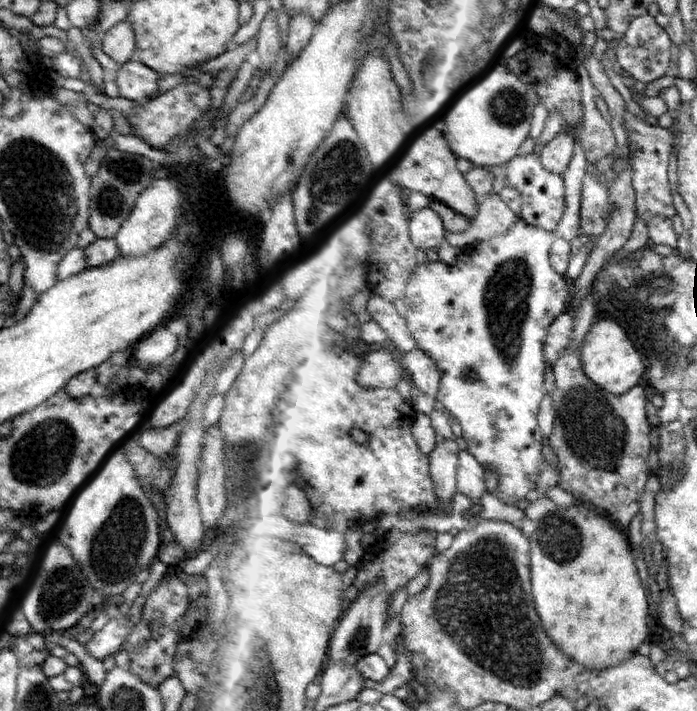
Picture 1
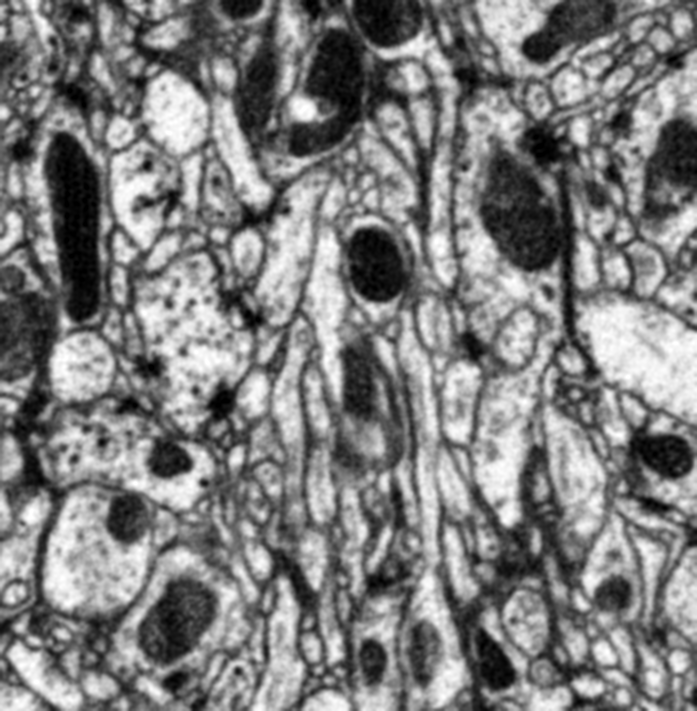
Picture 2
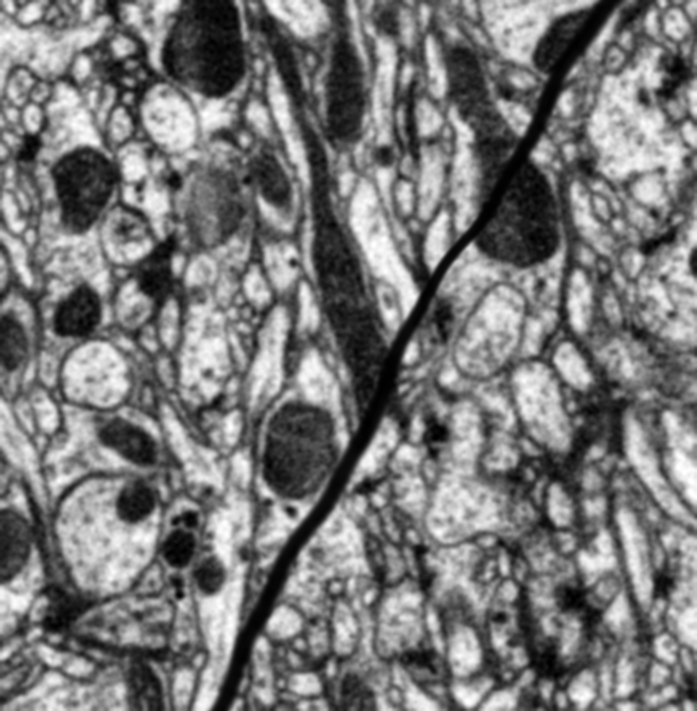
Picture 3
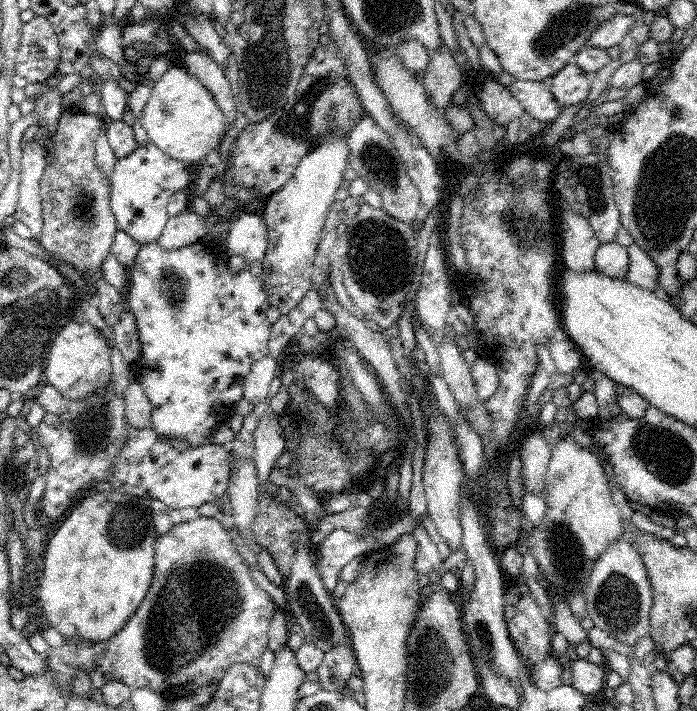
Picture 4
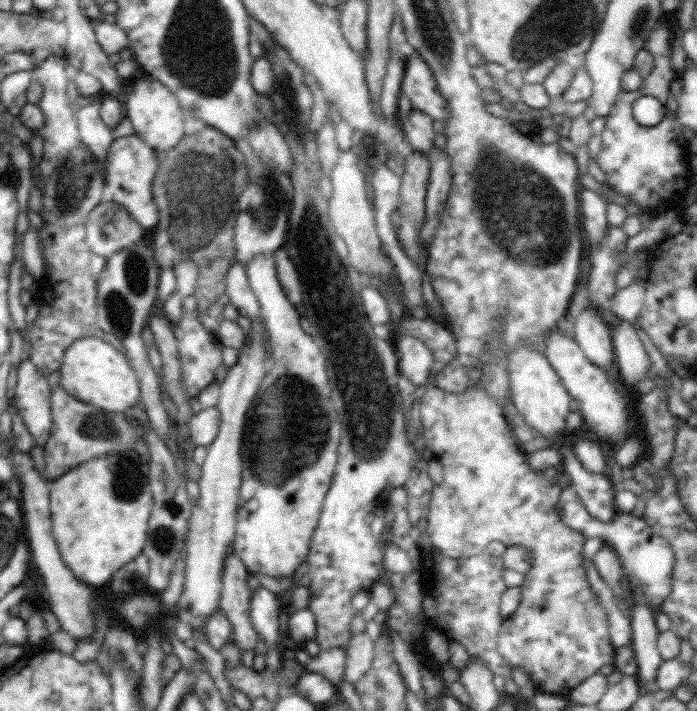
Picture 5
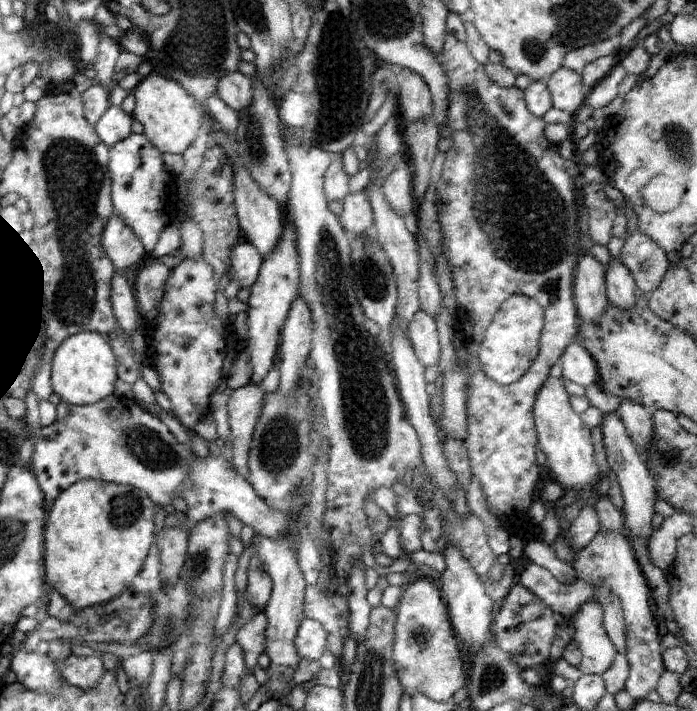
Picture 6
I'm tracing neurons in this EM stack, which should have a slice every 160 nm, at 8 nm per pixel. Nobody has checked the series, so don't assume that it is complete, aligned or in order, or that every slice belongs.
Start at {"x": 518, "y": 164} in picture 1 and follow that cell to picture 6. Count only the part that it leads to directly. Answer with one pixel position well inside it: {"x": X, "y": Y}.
{"x": 147, "y": 198}

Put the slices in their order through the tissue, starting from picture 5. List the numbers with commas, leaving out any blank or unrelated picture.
5, 3, 6, 2, 4, 1

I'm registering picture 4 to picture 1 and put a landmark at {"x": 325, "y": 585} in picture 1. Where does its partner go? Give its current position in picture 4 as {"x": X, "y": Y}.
{"x": 358, "y": 584}

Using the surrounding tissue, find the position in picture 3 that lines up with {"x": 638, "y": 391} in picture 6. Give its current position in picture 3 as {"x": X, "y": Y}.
{"x": 629, "y": 386}

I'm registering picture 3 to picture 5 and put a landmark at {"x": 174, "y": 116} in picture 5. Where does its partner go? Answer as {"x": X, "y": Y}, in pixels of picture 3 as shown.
{"x": 183, "y": 121}

